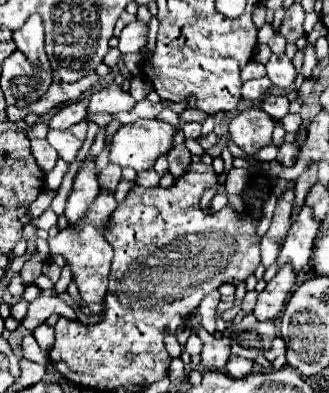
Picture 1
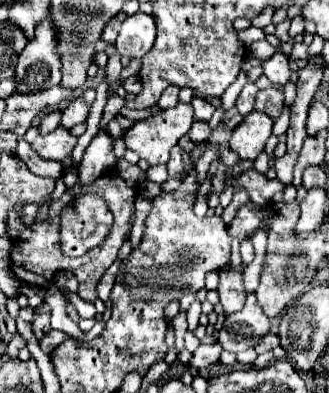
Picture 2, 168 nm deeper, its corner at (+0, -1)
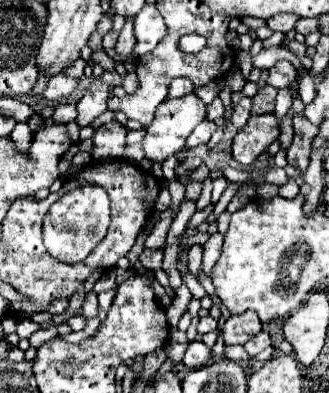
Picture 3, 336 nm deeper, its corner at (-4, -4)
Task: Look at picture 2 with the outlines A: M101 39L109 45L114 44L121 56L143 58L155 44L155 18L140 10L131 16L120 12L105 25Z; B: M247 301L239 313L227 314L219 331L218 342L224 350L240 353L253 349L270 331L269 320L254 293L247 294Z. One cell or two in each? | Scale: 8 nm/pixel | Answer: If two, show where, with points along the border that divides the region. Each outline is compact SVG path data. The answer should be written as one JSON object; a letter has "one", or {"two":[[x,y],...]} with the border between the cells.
{"A":{"two":[[128,16],[120,24],[114,44]]},"B":"one"}

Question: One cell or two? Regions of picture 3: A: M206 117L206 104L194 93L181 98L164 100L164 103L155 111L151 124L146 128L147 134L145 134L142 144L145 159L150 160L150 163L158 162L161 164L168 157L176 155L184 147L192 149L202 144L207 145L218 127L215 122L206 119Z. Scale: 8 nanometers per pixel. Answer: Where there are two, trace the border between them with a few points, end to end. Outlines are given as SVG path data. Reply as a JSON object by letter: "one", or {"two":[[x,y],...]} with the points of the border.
{"A":{"two":[[205,119],[186,138],[186,146]]}}

